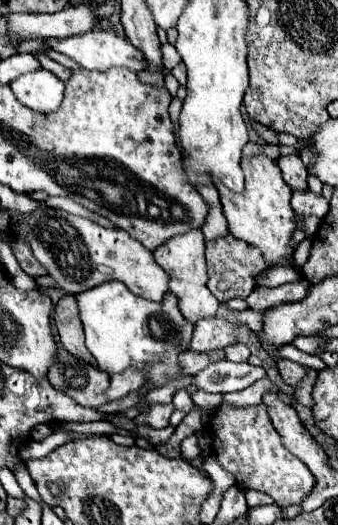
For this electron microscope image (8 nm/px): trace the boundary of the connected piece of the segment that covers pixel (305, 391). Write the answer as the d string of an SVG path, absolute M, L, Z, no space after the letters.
M309 369L309 375L305 377L305 381L295 389L295 397L301 405L307 405L311 407L313 405L313 399L311 399L311 389L313 389L313 383L315 383L315 377L317 377L317 371Z

